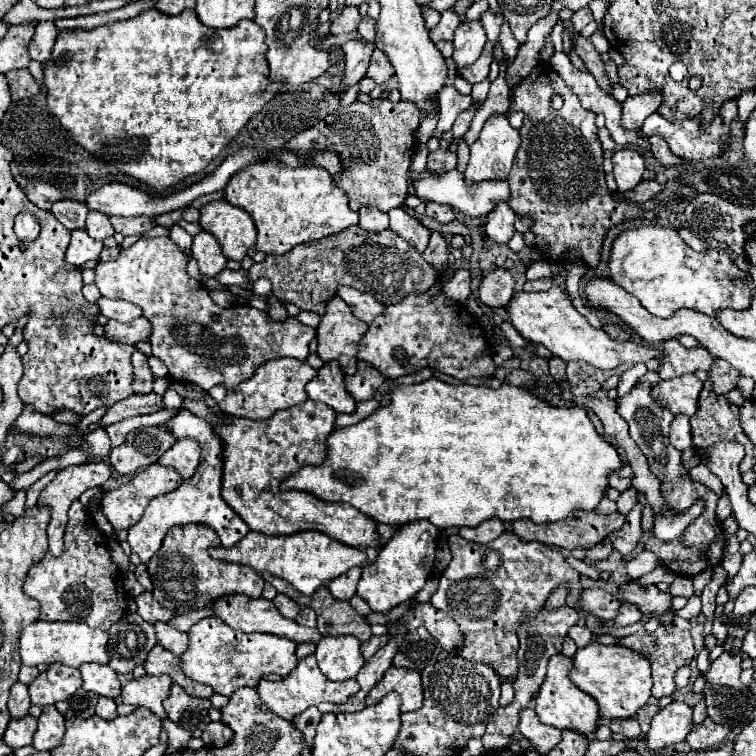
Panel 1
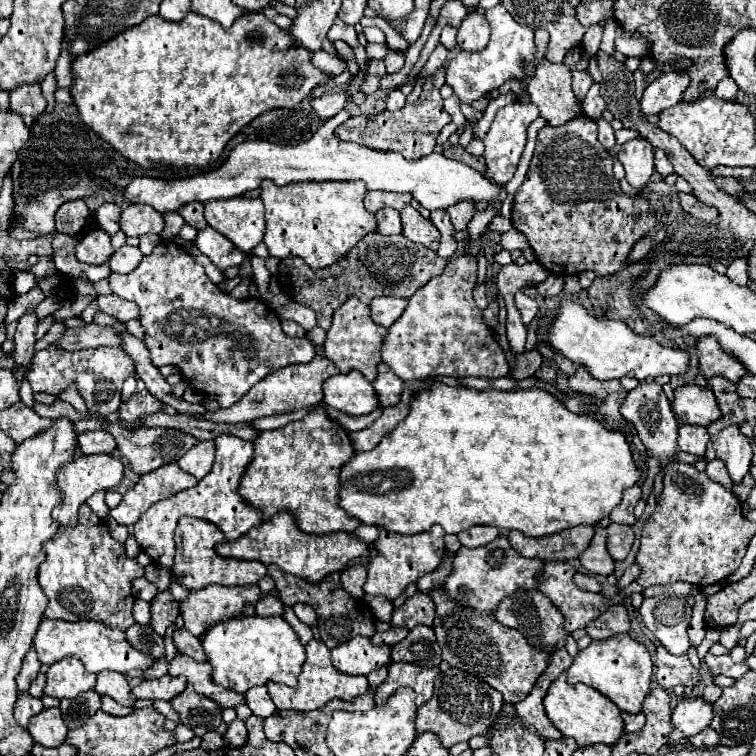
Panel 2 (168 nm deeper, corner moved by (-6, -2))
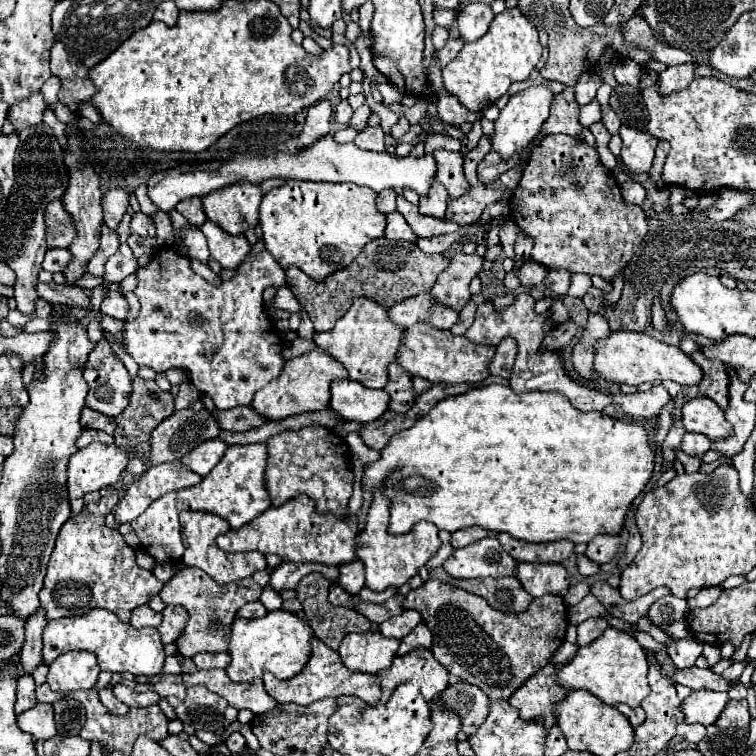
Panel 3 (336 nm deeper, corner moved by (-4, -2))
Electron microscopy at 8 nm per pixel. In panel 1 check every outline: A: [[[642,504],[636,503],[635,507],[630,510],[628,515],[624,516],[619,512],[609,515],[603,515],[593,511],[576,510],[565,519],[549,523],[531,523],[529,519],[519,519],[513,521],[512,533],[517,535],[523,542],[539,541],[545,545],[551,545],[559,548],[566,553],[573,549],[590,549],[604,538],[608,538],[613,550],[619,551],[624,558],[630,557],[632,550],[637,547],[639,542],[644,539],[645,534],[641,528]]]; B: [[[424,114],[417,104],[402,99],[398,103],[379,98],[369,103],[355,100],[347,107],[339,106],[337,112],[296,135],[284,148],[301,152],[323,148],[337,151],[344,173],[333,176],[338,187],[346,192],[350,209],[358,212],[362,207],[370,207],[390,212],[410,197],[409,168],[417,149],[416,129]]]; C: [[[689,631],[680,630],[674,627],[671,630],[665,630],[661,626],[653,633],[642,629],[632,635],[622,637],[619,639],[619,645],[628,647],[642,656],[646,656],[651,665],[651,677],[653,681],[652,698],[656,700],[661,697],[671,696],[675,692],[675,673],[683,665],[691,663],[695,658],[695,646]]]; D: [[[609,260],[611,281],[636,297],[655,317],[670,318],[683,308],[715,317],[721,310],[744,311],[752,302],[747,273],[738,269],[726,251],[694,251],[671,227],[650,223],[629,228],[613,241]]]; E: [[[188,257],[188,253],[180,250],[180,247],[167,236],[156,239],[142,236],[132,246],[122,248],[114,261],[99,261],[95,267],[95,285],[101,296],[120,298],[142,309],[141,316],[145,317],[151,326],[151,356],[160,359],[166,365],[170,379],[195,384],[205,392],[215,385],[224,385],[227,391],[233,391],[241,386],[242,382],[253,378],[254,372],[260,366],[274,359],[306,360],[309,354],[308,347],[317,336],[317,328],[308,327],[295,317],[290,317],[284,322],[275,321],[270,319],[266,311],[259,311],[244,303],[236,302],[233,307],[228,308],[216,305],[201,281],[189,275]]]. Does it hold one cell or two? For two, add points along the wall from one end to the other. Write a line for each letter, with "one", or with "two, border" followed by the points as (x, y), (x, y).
A: two, border (625, 516), (621, 525), (607, 537)
B: one
C: one
D: one
E: one

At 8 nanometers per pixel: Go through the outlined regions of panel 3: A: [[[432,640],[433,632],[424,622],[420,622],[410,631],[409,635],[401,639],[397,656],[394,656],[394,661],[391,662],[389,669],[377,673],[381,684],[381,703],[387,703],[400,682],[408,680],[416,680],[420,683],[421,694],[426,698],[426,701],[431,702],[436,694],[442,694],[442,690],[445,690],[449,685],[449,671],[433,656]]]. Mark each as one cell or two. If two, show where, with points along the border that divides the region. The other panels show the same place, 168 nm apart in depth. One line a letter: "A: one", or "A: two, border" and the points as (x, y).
A: two, border (430, 648), (418, 647), (406, 654), (397, 656)

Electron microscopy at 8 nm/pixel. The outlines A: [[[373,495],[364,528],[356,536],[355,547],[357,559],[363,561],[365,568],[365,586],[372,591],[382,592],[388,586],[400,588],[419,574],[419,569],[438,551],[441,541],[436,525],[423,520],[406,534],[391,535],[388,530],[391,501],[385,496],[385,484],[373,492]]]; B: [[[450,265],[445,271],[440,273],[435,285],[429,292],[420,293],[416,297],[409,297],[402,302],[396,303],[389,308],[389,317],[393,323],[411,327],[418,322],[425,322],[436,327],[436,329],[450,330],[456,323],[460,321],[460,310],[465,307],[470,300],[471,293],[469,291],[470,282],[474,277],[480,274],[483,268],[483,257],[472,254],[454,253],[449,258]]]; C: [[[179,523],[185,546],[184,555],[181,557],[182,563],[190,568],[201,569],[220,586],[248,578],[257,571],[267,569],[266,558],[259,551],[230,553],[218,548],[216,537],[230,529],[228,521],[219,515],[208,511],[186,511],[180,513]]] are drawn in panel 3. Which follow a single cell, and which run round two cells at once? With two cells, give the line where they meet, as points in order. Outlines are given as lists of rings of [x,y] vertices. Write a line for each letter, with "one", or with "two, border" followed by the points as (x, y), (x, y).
A: one
B: two, border (430, 291), (430, 295), (437, 302), (450, 306), (458, 312)
C: one

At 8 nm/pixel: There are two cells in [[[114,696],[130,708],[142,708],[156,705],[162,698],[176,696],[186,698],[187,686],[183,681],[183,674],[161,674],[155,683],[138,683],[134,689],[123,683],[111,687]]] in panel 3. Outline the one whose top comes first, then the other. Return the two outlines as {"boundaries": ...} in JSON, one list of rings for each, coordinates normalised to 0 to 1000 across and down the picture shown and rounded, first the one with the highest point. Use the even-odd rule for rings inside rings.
{"boundaries":[[[[213,892],[205,903],[183,903],[177,910],[181,915],[205,914],[214,923],[233,921],[242,926],[246,923],[247,907],[242,901],[242,892]]],[[[163,903],[147,909],[151,921],[172,937],[188,937],[206,933],[214,925],[205,914],[181,915]]]]}

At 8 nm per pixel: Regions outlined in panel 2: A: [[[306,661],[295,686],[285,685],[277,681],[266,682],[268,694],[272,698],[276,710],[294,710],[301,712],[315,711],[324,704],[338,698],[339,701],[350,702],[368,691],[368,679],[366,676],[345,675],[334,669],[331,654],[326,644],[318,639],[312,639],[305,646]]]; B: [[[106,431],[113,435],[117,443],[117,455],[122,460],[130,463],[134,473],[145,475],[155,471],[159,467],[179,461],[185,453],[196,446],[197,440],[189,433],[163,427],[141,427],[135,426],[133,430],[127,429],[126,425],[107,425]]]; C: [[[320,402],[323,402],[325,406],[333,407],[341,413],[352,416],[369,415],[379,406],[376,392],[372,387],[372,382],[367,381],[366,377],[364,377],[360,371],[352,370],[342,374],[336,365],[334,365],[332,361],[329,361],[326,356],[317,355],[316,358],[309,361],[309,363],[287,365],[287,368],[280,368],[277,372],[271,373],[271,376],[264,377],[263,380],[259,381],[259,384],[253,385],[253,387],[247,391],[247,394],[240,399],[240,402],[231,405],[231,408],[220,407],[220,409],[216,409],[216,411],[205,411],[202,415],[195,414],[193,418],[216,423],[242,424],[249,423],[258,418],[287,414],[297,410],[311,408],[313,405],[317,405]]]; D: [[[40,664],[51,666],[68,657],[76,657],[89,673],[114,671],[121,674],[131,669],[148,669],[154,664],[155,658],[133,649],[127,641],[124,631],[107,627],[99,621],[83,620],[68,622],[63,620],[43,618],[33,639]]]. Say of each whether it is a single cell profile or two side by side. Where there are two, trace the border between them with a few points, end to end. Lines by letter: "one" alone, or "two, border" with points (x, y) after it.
A: one
B: one
C: two, border (339, 373), (330, 376), (322, 384), (323, 401)
D: one

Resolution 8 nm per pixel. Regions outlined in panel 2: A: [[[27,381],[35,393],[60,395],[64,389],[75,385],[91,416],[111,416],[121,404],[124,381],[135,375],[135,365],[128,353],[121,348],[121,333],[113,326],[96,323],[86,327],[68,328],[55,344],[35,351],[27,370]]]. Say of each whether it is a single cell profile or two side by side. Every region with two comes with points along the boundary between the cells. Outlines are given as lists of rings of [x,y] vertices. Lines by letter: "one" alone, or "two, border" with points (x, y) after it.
A: two, border (54, 345), (68, 350), (98, 346), (120, 346)

